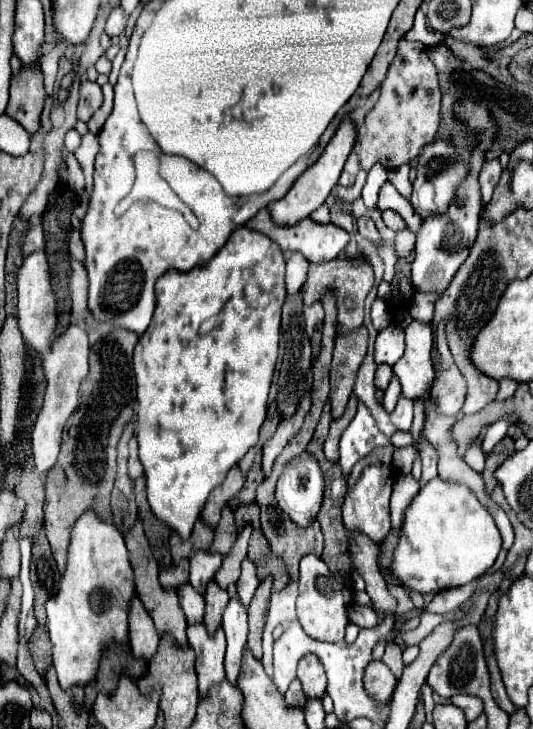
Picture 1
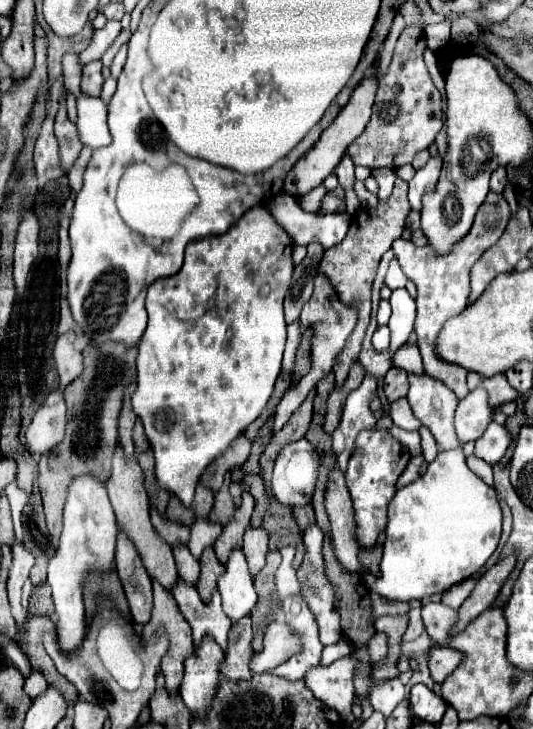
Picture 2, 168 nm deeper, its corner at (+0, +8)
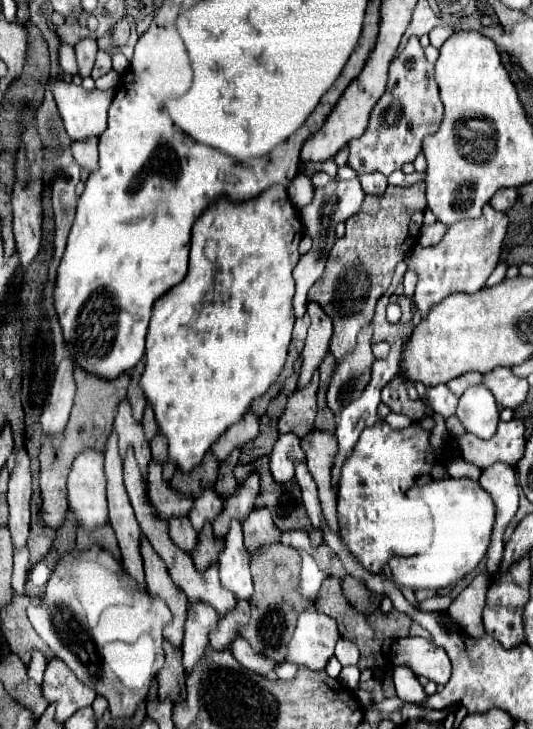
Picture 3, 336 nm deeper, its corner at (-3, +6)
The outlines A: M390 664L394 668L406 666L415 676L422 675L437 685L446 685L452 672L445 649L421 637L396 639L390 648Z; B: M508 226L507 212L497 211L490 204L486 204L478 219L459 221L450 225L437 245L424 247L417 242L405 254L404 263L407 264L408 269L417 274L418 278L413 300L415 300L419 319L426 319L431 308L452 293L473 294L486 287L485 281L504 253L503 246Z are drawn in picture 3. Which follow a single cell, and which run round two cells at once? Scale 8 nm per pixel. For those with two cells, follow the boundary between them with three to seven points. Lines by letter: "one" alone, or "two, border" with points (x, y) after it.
A: one
B: one

